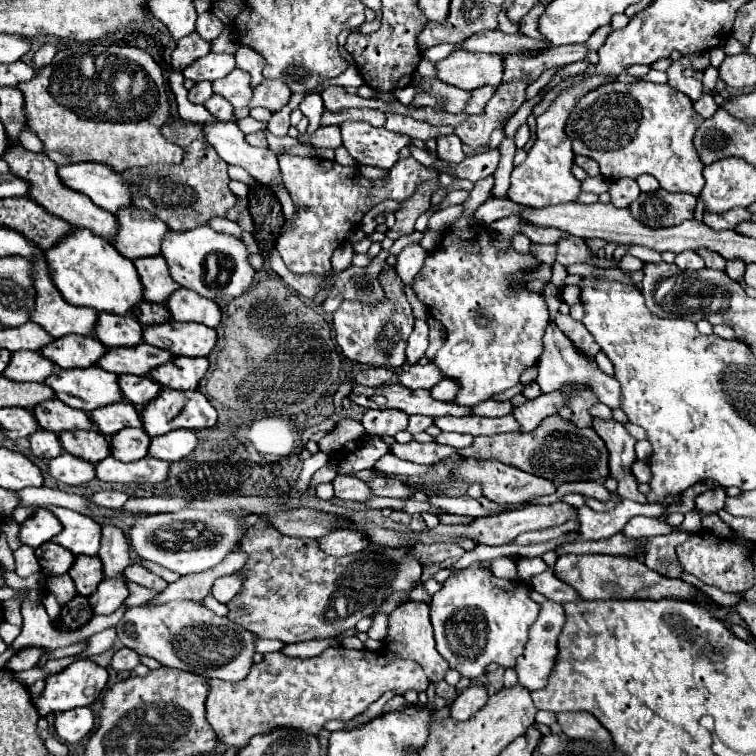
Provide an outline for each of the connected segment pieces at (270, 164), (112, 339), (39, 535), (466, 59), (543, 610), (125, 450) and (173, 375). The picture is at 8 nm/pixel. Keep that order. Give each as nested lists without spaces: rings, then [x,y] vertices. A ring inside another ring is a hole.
[[[206,122],[200,124],[204,140],[218,152],[218,156],[228,162],[242,166],[250,176],[266,186],[272,186],[272,180],[280,180],[278,158],[270,148],[254,148],[244,140],[242,130],[230,122]]]
[[[100,312],[96,326],[94,326],[94,336],[106,348],[134,346],[134,344],[142,342],[142,326],[130,314],[118,316],[118,314]]]
[[[34,508],[34,512],[20,524],[20,544],[26,544],[30,548],[38,548],[40,544],[54,538],[58,532],[62,532],[60,520],[46,508]]]
[[[456,48],[448,58],[436,62],[434,66],[438,70],[438,80],[460,90],[474,90],[484,84],[498,86],[504,74],[502,56],[466,52],[462,48]]]
[[[546,600],[540,604],[538,618],[532,622],[532,626],[528,630],[528,640],[526,640],[524,652],[522,652],[522,656],[518,656],[516,666],[514,666],[520,686],[530,688],[530,690],[540,690],[546,684],[546,680],[554,668],[554,660],[556,660],[556,652],[558,652],[558,646],[556,646],[558,632],[562,630],[564,622],[566,622],[566,616],[564,616],[562,606],[558,602]]]
[[[122,428],[110,438],[110,456],[120,462],[136,462],[148,454],[150,436],[142,428]]]
[[[174,356],[170,362],[156,366],[150,372],[150,378],[160,384],[162,388],[172,390],[194,390],[198,388],[198,382],[208,370],[206,358],[186,358],[186,356]]]

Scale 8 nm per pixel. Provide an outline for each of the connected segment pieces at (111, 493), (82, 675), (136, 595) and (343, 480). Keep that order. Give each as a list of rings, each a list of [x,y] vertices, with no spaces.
[[[100,490],[100,492],[94,492],[90,496],[90,500],[104,508],[122,508],[122,504],[128,500],[128,496],[118,490]]]
[[[74,660],[58,674],[46,676],[46,680],[44,680],[46,686],[44,686],[42,694],[34,700],[36,710],[40,716],[48,716],[50,712],[64,712],[64,710],[72,710],[78,706],[90,706],[98,698],[98,694],[104,690],[106,680],[108,680],[106,668],[98,666],[92,660]]]
[[[126,580],[126,584],[128,584],[128,590],[130,590],[130,596],[128,596],[128,600],[124,602],[124,608],[142,606],[142,604],[146,604],[150,598],[154,598],[154,596],[158,594],[158,592],[148,590],[148,588],[144,588],[144,586],[140,586],[140,584],[134,584],[134,582],[130,582],[130,580]]]
[[[336,476],[332,486],[334,486],[334,496],[342,498],[342,500],[368,500],[368,498],[372,498],[370,492],[366,492],[366,484],[358,478],[352,478],[352,476]]]

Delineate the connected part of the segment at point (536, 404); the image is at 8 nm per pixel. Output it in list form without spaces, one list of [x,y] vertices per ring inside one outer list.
[[[560,392],[542,394],[534,400],[526,400],[522,406],[516,406],[512,410],[512,416],[520,424],[520,432],[532,432],[546,416],[556,414],[560,406],[564,406],[566,400],[562,400]]]

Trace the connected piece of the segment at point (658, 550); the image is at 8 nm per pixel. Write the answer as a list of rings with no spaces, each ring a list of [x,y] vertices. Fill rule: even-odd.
[[[670,532],[666,536],[648,538],[648,550],[644,556],[644,564],[650,570],[654,570],[666,578],[680,578],[684,568],[678,562],[676,554],[672,554],[672,552],[674,552],[676,544],[682,544],[688,536],[690,536],[690,532]]]

